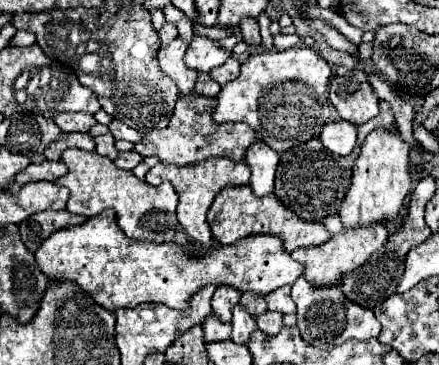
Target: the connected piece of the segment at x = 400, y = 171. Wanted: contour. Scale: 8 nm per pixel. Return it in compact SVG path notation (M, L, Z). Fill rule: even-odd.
M377 128L367 134L359 158L353 164L351 186L341 202L339 216L343 226L363 226L373 222L389 222L399 216L405 196L411 188L409 144L399 136L397 128Z

